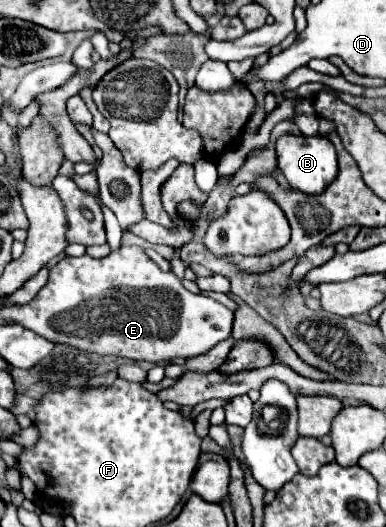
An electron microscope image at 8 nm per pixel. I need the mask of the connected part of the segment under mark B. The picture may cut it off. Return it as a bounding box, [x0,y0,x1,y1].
[277,136,339,196]

